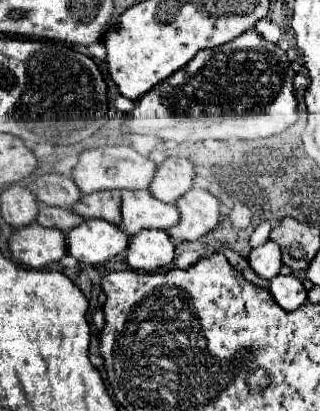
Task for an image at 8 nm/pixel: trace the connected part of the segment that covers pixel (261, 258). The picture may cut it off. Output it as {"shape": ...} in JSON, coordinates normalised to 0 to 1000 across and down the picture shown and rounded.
{"shape":[[[831,589],[825,599],[781,608],[769,633],[775,633],[781,652],[825,681],[850,681],[856,672],[875,667],[875,652],[881,652],[875,613],[856,589]]]}

